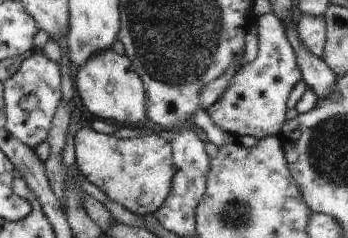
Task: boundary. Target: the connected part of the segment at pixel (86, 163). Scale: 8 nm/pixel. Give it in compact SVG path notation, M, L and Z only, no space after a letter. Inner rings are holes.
M83 126L75 137L75 163L88 182L142 217L153 214L164 203L171 190L175 170L171 145L164 138L118 138L89 126Z

